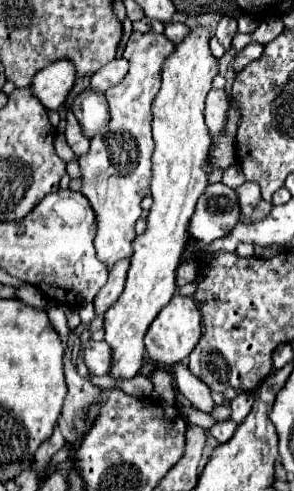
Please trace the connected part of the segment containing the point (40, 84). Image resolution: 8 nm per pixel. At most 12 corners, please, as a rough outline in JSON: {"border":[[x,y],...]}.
{"border":[[55,61],[33,77],[31,89],[57,111],[75,83],[75,65]]}

